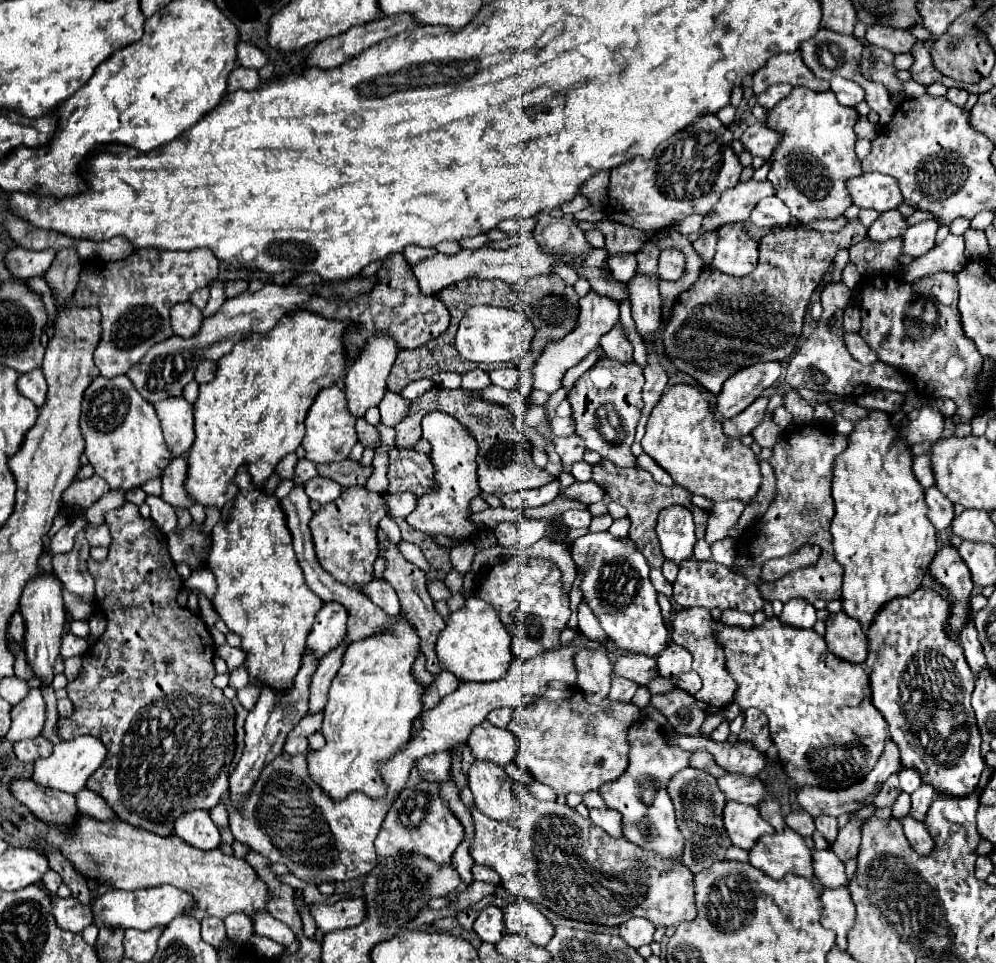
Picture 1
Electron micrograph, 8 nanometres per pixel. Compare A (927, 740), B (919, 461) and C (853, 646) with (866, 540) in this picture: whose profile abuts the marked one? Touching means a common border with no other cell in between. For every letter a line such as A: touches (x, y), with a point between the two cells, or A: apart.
A: touches (891, 601)
B: touches (915, 475)
C: touches (852, 617)

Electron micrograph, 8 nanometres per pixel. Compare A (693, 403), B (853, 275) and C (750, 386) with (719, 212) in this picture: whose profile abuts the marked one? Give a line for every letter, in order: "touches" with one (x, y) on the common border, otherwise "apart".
A: apart
B: apart
C: apart

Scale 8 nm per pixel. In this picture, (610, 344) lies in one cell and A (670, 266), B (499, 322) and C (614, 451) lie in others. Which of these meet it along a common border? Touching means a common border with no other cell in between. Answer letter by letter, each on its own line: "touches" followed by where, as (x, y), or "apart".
A: apart
B: apart
C: touches (616, 360)

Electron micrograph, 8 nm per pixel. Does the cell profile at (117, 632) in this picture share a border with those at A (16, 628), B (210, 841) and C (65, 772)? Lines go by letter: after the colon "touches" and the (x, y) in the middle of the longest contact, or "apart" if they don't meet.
A: apart
B: touches (187, 813)
C: touches (103, 746)

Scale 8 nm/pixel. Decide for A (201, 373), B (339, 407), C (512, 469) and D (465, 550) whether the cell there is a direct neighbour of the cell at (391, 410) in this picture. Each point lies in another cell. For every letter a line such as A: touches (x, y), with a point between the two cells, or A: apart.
A: apart
B: apart
C: touches (406, 416)
D: apart

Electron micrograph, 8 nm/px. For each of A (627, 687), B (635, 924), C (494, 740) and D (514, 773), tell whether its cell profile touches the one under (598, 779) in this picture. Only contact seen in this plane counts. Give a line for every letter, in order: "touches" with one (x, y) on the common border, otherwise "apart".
A: touches (619, 700)
B: apart
C: touches (517, 740)
D: touches (523, 770)

